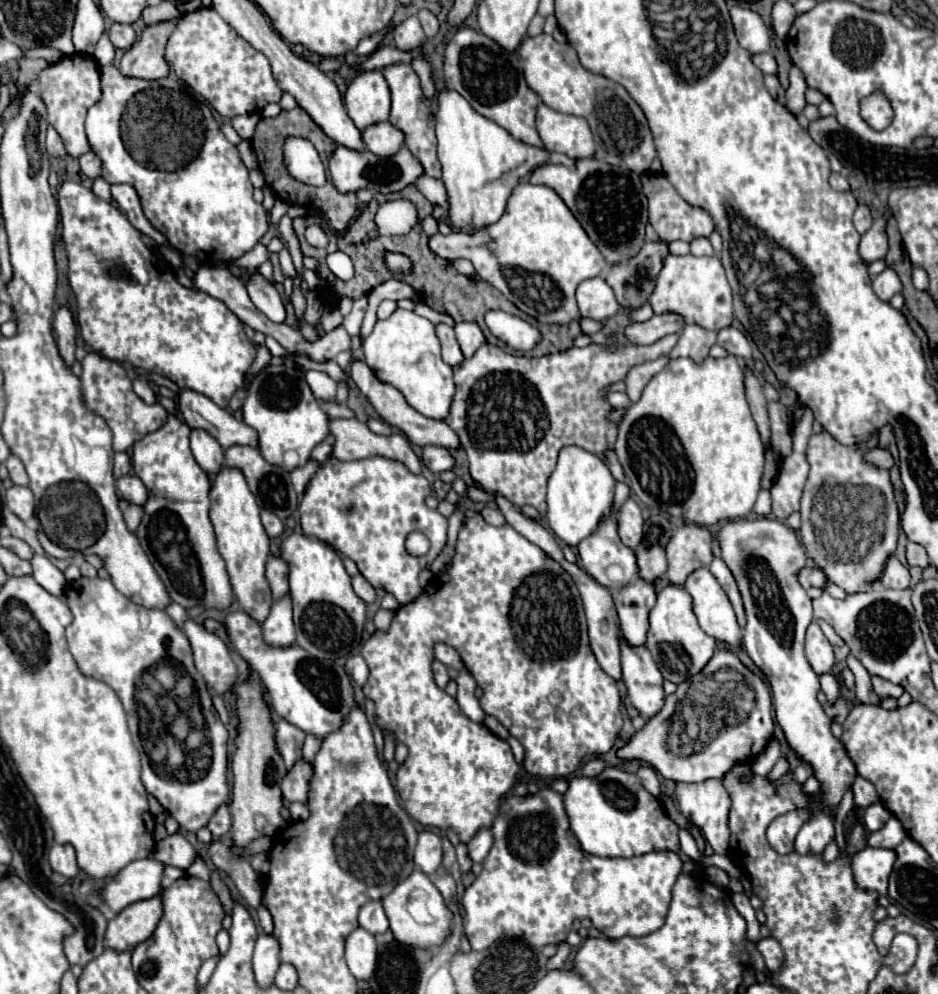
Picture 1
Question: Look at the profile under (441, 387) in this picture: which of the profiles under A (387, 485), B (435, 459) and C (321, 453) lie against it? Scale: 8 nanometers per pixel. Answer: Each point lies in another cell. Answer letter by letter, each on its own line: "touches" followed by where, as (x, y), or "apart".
A: apart
B: apart
C: apart

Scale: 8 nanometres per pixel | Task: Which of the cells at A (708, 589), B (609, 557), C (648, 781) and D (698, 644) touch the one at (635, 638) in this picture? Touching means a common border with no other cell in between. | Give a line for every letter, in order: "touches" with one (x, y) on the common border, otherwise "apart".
A: apart
B: touches (625, 585)
C: apart
D: touches (648, 619)

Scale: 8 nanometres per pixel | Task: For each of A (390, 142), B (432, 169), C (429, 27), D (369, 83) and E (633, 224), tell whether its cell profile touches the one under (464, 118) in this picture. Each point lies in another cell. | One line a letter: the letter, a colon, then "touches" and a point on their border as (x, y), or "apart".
A: apart
B: touches (436, 141)
C: apart
D: apart
E: touches (535, 168)

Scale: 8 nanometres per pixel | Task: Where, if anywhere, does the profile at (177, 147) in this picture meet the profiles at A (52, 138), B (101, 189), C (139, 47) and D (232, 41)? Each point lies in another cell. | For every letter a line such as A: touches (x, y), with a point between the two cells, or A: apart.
A: apart
B: touches (105, 180)
C: touches (139, 78)
D: touches (204, 101)

